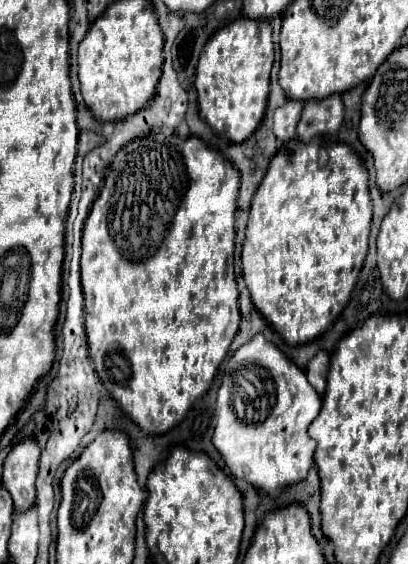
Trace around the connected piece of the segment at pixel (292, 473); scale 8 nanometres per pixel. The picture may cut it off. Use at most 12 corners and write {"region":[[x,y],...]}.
{"region":[[263,335],[231,359],[213,445],[267,495],[307,477],[321,399]]}

